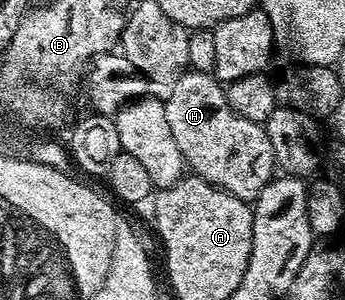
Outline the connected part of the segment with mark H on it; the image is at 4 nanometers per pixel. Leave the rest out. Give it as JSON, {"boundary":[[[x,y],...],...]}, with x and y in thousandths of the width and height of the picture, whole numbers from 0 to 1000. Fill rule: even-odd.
{"boundary":[[[548,233],[516,273],[487,290],[475,317],[484,417],[519,507],[530,507],[539,557],[568,590],[600,600],[638,633],[670,640],[710,673],[730,677],[762,627],[806,577],[797,493],[774,467],[774,440],[754,407],[704,400],[658,347],[652,287],[617,257],[574,233]]]}

